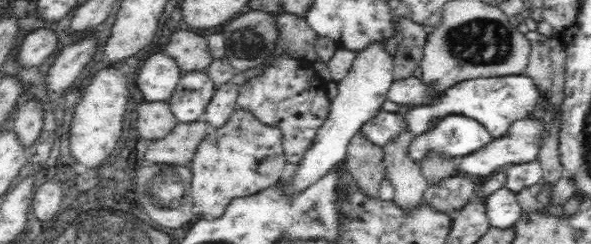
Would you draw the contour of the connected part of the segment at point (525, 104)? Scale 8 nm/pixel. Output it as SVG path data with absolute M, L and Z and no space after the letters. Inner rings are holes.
M525 74L499 77L474 77L455 82L433 103L415 107L409 114L409 126L415 135L426 130L433 121L449 115L461 115L478 121L493 138L506 132L510 121L528 116L537 110L543 101L543 93Z

